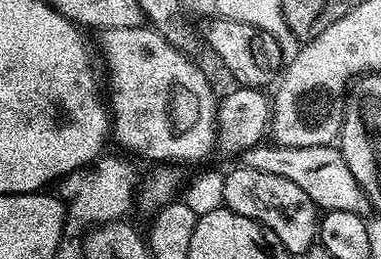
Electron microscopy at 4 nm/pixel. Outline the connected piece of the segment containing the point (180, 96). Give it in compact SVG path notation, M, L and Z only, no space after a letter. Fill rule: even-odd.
M144 26L142 28L126 28L125 30L102 30L101 48L105 53L105 64L109 69L109 111L113 117L113 140L120 144L128 153L136 152L139 156L144 156L147 160L159 160L155 162L174 162L179 164L195 164L198 160L203 160L214 148L217 148L217 95L211 89L211 84L207 81L207 76L191 61L192 57L188 53L177 50L166 40L161 33L156 32L154 27Z

